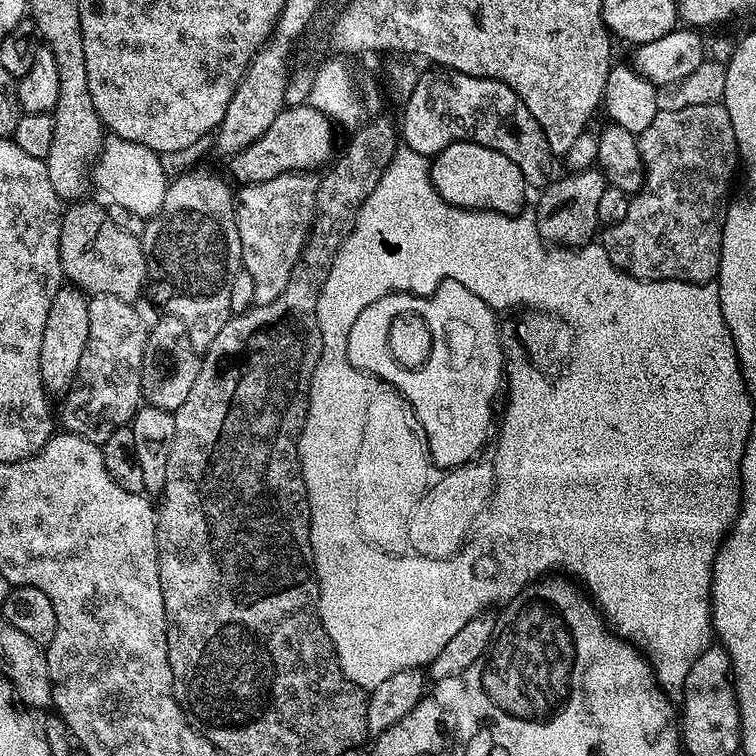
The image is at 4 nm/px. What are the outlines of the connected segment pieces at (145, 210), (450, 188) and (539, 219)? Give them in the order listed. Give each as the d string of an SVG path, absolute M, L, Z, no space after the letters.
M112 134L103 141L98 159L91 165L90 180L118 207L125 208L141 218L147 218L159 210L170 183L170 176L164 173L164 164L160 160L163 159L154 150Z
M469 140L451 144L431 161L430 175L432 184L435 185L440 196L453 207L497 212L503 216L515 216L523 209L520 207L524 204L526 185L522 170L518 170L518 166L514 166L514 162L510 162L510 158L506 158L506 154L498 154L498 150L490 150L486 146L475 144Z
M596 168L573 171L559 180L553 179L540 193L535 218L539 236L547 245L560 248L577 248L587 245L596 228L599 229L598 203L608 183Z

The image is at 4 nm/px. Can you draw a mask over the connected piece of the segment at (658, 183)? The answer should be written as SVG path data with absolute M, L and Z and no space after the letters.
M722 102L674 111L659 110L637 140L644 166L644 184L629 199L626 218L611 225L602 240L613 268L639 280L684 280L702 285L707 285L708 280L715 281L720 275L722 230L732 194L730 182L739 165L739 148L729 111Z

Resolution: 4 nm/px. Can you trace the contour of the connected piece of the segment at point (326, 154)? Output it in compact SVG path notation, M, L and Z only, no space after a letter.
M309 103L285 106L278 118L270 122L270 130L266 130L262 138L258 138L231 157L232 172L237 180L235 183L240 186L257 184L270 178L278 178L287 172L308 174L316 170L312 168L323 169L334 156L332 128L334 129L333 121L316 108L312 108Z

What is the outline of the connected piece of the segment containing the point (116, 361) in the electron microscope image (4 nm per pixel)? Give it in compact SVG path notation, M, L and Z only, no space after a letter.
M102 294L101 296L93 296L88 301L88 309L90 310L90 330L86 338L86 350L82 350L82 359L78 361L78 374L72 383L72 389L68 391L67 396L63 397L61 408L58 408L58 420L62 425L63 431L73 432L75 436L86 438L90 442L98 445L104 445L106 438L110 438L110 434L114 434L114 430L131 425L132 415L142 407L142 397L140 395L140 371L142 370L142 350L146 350L146 338L148 337L149 325L144 324L144 320L135 312L133 305L129 301L122 298L114 298L110 294Z

